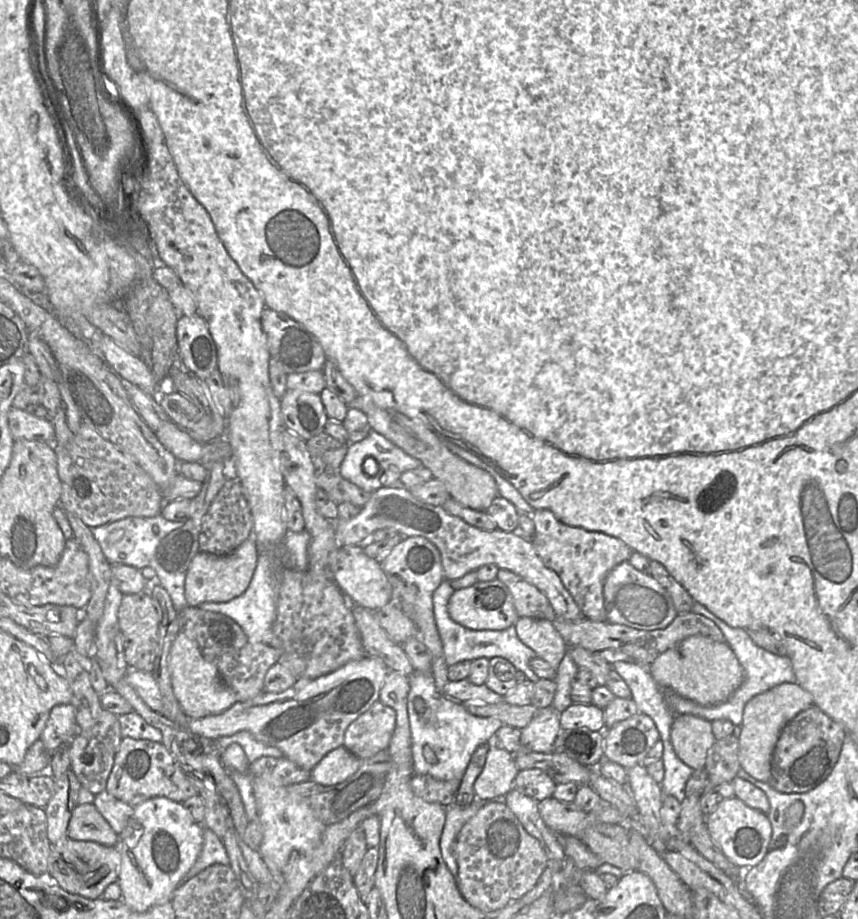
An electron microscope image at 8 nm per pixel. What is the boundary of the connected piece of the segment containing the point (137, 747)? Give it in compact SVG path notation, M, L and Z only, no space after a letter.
M130 737L121 739L105 791L132 807L155 797L165 797L182 803L198 794L180 765L161 742Z

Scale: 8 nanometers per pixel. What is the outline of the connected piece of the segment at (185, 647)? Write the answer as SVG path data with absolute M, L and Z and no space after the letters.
M183 631L171 646L169 669L174 695L189 718L219 714L236 702L234 691L224 682L216 665L203 656L197 642Z

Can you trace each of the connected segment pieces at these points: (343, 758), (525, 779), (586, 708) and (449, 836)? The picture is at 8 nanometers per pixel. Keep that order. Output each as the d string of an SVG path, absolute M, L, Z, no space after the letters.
M342 745L327 753L319 761L311 770L310 780L323 786L339 784L358 770L362 760Z
M536 768L519 770L513 783L513 788L536 801L552 798L555 787L550 776Z
M574 704L559 713L560 726L563 730L588 728L602 732L605 729L603 709L594 704Z
M475 799L468 806L452 804L446 807L444 828L440 837L440 852L444 863L457 880L457 861L454 854L454 844L462 827L478 812L488 801Z

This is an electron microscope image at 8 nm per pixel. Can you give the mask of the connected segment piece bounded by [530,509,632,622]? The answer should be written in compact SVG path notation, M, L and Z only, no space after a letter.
M532 510L531 517L534 535L530 540L538 556L557 573L586 619L605 622L604 580L614 567L628 560L632 550L620 539L605 533L566 525L550 510Z

